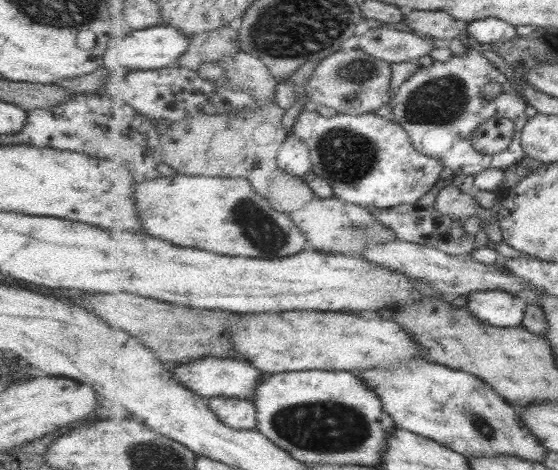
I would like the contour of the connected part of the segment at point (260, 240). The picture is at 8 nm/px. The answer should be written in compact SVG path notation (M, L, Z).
M176 173L173 177L157 177L135 185L134 199L141 213L142 228L153 237L175 241L175 245L204 249L206 251L227 255L280 259L293 256L305 250L313 250L306 233L291 219L287 213L276 210L271 202L254 189L244 178L223 178L206 176L189 176Z

